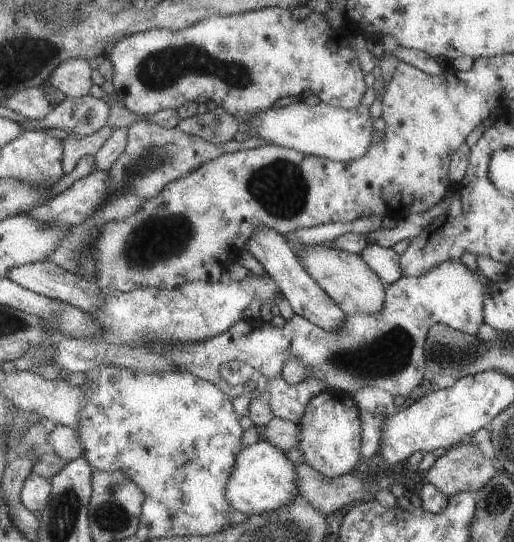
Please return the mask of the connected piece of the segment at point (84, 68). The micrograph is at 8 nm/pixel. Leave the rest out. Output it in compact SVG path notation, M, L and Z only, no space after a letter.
M83 58L65 60L50 76L50 83L66 96L80 98L88 96L93 87L93 67Z

